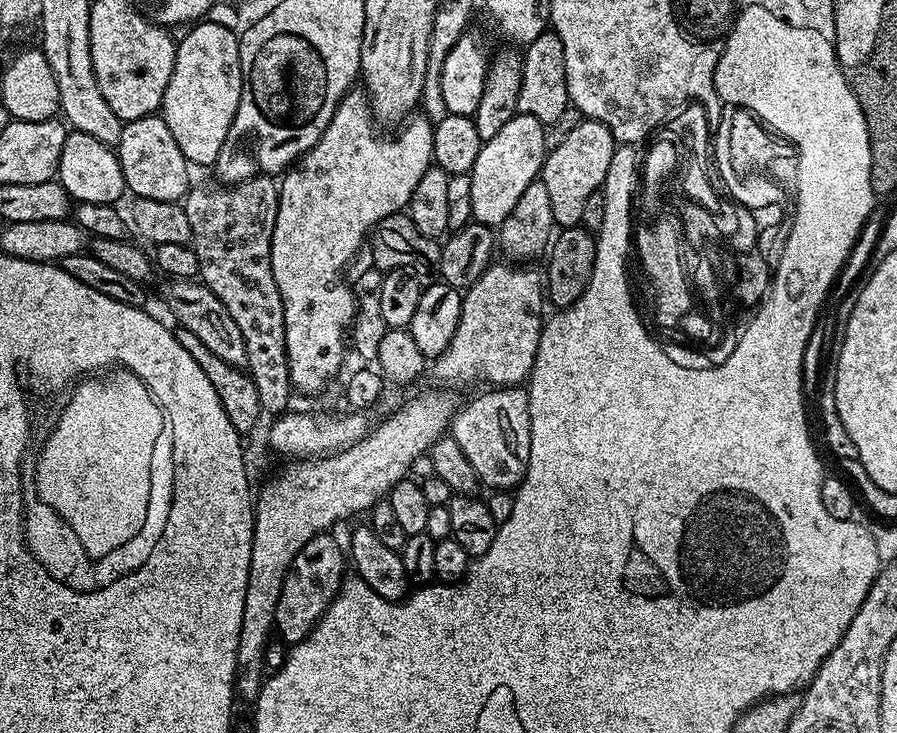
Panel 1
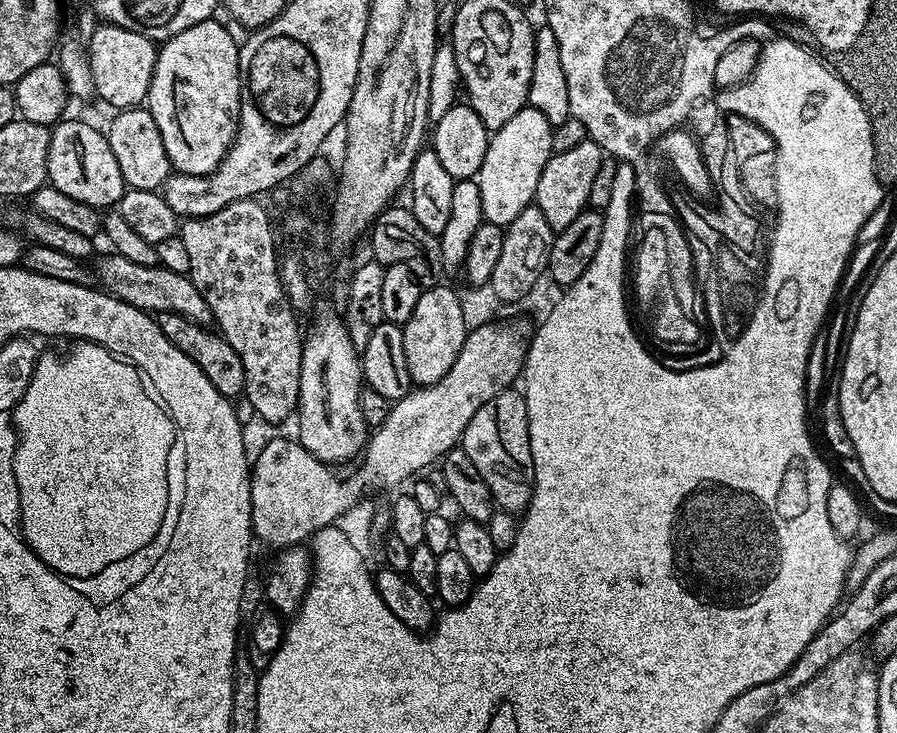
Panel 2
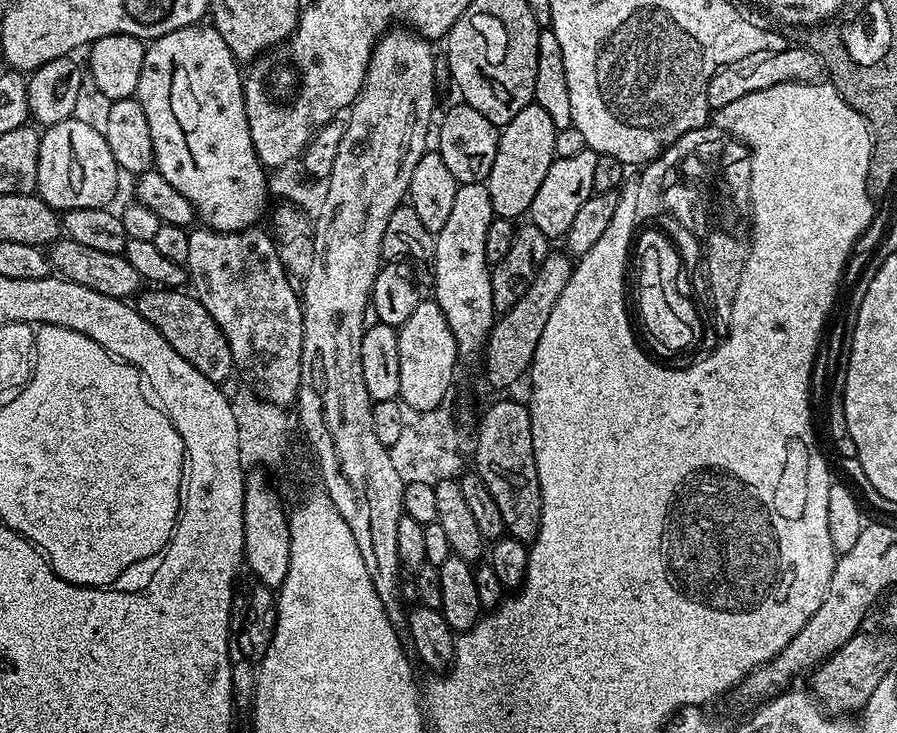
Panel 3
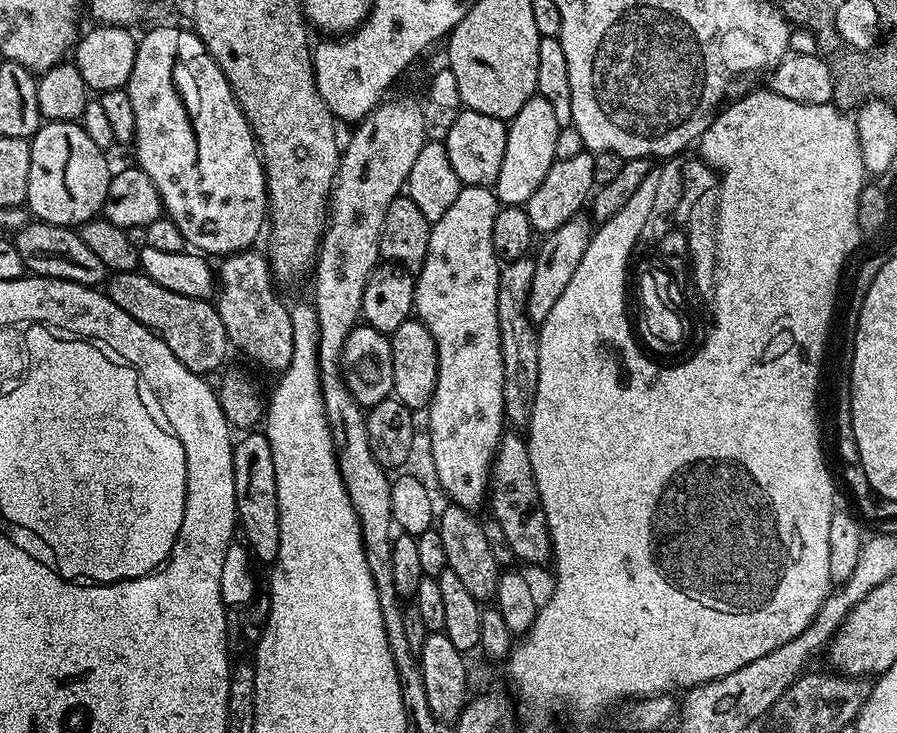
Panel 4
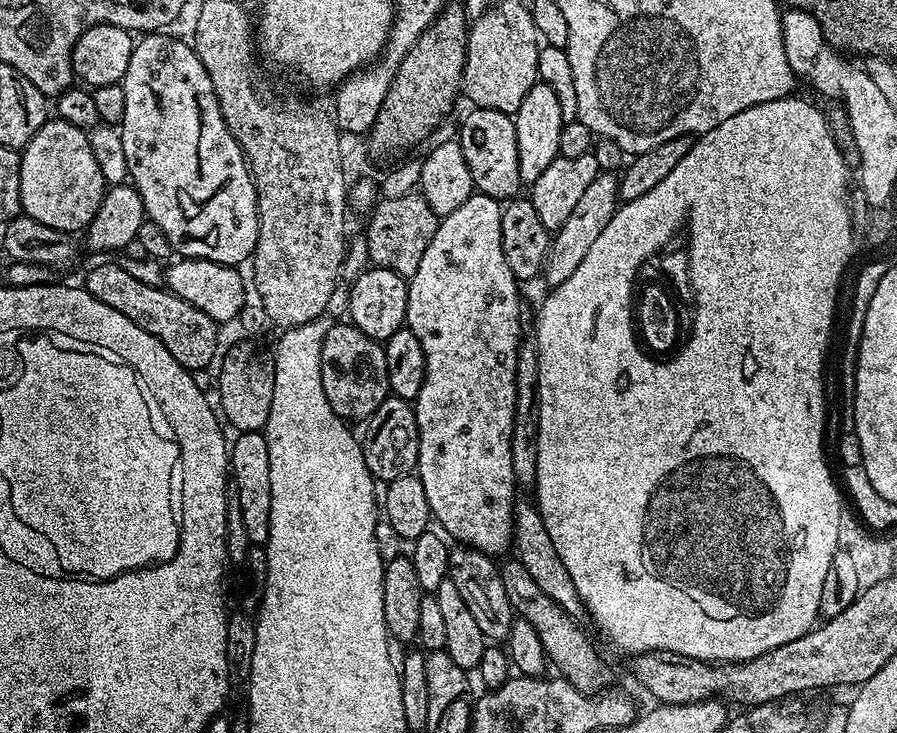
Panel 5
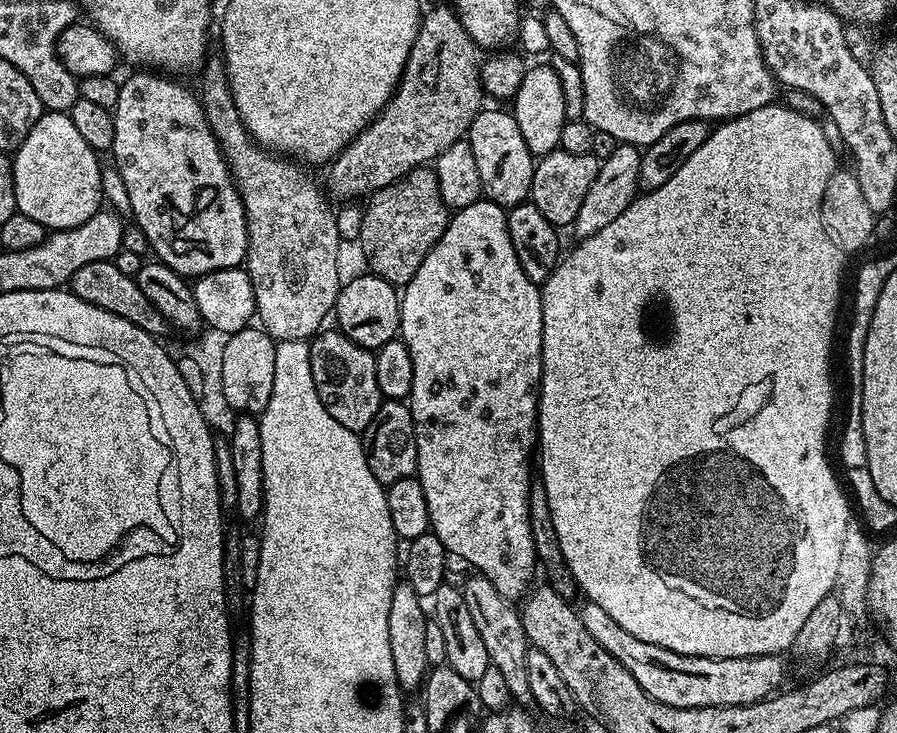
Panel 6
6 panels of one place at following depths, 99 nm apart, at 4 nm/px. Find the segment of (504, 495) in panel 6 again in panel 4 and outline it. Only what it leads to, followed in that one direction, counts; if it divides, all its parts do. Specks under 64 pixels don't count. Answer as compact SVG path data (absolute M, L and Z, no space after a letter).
M461 187L458 198L450 205L450 210L442 214L431 225L430 246L426 250L426 262L421 266L416 276L416 306L415 315L421 320L430 334L436 340L438 350L438 382L432 395L432 400L426 409L428 415L428 448L432 451L432 468L436 471L436 480L440 483L440 488L449 496L448 500L453 505L476 510L480 503L485 503L486 497L490 492L490 477L492 474L492 459L496 456L496 448L500 445L501 436L505 435L506 417L504 415L504 398L502 396L502 342L500 341L500 331L498 330L498 282L500 281L501 261L494 250L494 218L500 212L502 205L496 199L495 191L491 187L469 188Z

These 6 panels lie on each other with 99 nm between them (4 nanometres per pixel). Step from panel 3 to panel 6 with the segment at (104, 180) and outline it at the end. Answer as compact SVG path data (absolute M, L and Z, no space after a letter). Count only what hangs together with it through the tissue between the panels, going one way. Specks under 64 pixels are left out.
M45 111L43 116L34 122L34 130L26 134L26 142L12 156L14 170L14 194L19 212L26 218L34 218L45 230L59 230L82 226L95 212L101 211L100 204L100 164L98 154L78 134L71 115L66 112Z

